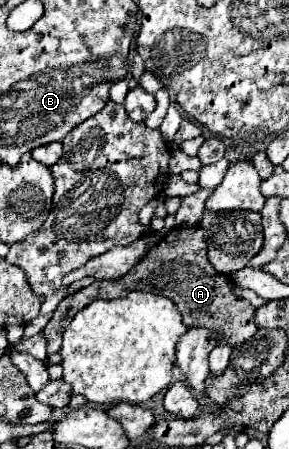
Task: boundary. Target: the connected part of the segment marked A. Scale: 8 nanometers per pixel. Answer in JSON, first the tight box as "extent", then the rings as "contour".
{"extent":[44,227,258,353],"contour":[[[176,227],[158,245],[154,245],[144,255],[144,259],[138,265],[134,265],[130,273],[126,273],[124,277],[114,279],[114,281],[94,281],[90,287],[64,297],[44,329],[44,335],[48,339],[48,353],[56,353],[60,349],[64,327],[70,325],[70,321],[80,309],[88,307],[96,299],[126,297],[132,291],[148,291],[148,293],[156,293],[156,295],[172,299],[178,305],[186,327],[206,327],[210,331],[218,331],[222,333],[222,343],[234,349],[250,341],[256,335],[258,327],[254,325],[256,309],[246,299],[240,299],[234,295],[232,283],[234,283],[232,277],[216,273],[212,263],[208,263],[206,241],[204,241],[202,229]]]}

